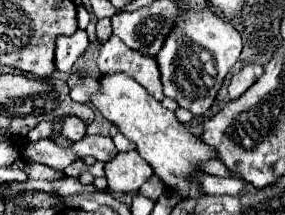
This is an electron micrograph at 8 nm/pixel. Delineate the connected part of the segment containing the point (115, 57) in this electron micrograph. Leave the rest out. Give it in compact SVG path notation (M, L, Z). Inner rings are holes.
M112 36L100 48L98 70L102 76L108 74L128 74L140 82L156 100L164 100L164 86L160 84L160 68L156 68L154 56L144 56L128 48L118 36Z

